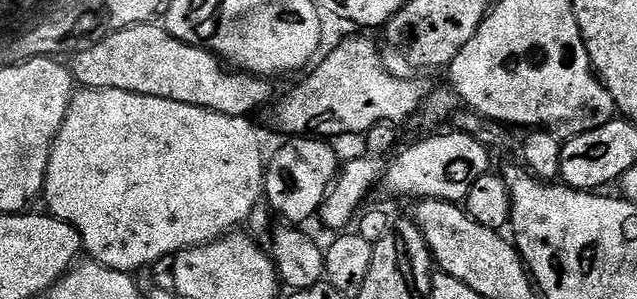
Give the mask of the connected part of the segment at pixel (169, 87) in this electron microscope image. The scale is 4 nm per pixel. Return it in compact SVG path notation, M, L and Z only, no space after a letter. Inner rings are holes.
M157 22L125 27L86 46L77 52L79 55L72 62L75 80L86 89L120 89L144 97L164 97L232 117L253 116L257 107L275 98L269 78L231 69L205 47L182 43Z

